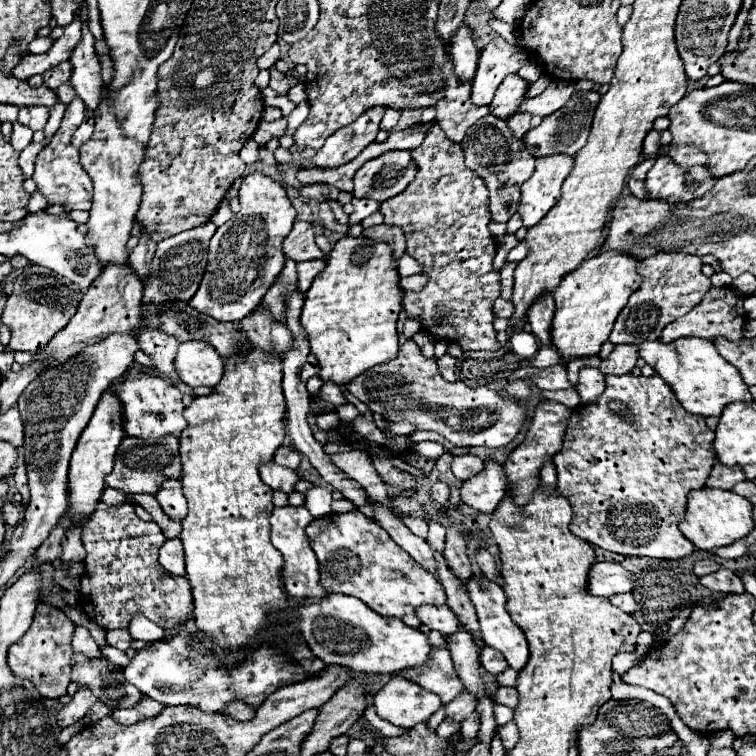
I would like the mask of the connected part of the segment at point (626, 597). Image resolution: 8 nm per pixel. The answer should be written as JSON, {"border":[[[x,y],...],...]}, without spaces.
{"border":[[[628,592],[628,594],[614,594],[610,598],[610,602],[614,606],[618,606],[620,610],[628,612],[628,614],[634,614],[636,612],[636,600],[634,600],[634,594],[632,592]]]}

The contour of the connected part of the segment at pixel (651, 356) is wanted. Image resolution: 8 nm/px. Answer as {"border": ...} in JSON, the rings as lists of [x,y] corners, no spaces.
{"border":[[[678,338],[668,344],[660,340],[642,342],[638,344],[638,352],[646,360],[646,364],[650,364],[666,380],[666,384],[672,390],[676,390],[680,404],[690,414],[698,414],[704,418],[720,416],[722,408],[730,402],[746,402],[746,404],[754,402],[740,372],[728,360],[724,360],[714,348],[714,344],[708,340]]]}

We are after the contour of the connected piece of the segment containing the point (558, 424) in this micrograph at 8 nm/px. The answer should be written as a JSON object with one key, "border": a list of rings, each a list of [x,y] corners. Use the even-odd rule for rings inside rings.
{"border":[[[540,400],[538,402],[538,406],[534,410],[534,416],[532,416],[532,424],[530,424],[530,428],[526,432],[524,442],[508,456],[508,460],[504,464],[508,484],[516,492],[516,504],[526,504],[530,500],[530,492],[534,492],[534,488],[538,484],[538,478],[540,478],[538,476],[540,468],[544,466],[544,462],[548,458],[552,458],[562,448],[570,414],[572,414],[572,408],[568,408],[568,406],[564,406],[564,404],[556,402],[556,400]]]}

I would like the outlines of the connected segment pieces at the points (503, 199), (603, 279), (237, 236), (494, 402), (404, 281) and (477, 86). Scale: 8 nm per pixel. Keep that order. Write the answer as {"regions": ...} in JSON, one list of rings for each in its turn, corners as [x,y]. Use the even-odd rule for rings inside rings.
{"regions":[[[[488,114],[480,118],[474,126],[468,128],[462,150],[466,158],[466,166],[484,180],[488,192],[490,192],[490,212],[494,222],[506,224],[512,214],[516,214],[518,204],[520,204],[520,186],[532,176],[534,172],[534,162],[536,158],[528,152],[526,144],[522,138],[516,138],[514,132],[508,128],[508,122]]],[[[600,250],[562,278],[560,286],[552,294],[556,300],[552,344],[562,354],[562,364],[568,364],[576,356],[594,356],[600,352],[600,346],[612,332],[616,316],[628,302],[630,294],[642,284],[638,264],[640,260],[626,250]]],[[[254,172],[246,176],[238,196],[242,208],[212,236],[204,278],[190,300],[196,310],[220,322],[238,322],[260,304],[268,284],[272,284],[276,272],[284,268],[286,256],[282,242],[292,232],[296,220],[296,208],[288,200],[286,190],[264,174]]],[[[412,338],[400,346],[398,358],[370,368],[364,376],[352,380],[350,394],[368,404],[372,412],[396,416],[388,422],[410,418],[416,430],[438,432],[454,446],[504,446],[520,432],[526,418],[526,408],[520,402],[502,398],[486,386],[470,388],[462,380],[446,382],[436,366],[436,356],[426,358]],[[420,404],[428,404],[428,410]]],[[[412,274],[400,279],[400,286],[403,290],[420,290],[420,288],[424,288],[424,284],[426,284],[424,274]]],[[[492,38],[478,58],[478,70],[472,82],[472,102],[478,106],[490,104],[500,82],[508,74],[516,74],[528,60],[526,52],[508,44],[504,38]]]]}

